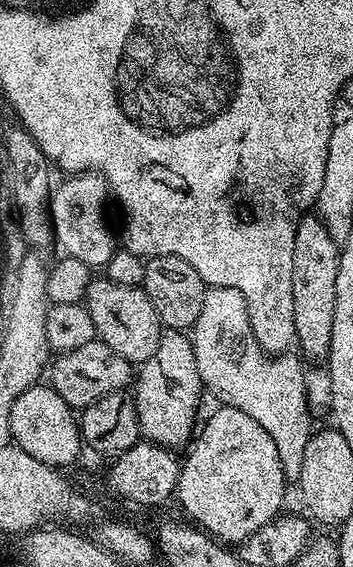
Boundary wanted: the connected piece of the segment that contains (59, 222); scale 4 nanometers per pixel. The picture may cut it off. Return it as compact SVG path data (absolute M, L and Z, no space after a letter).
M76 172L51 191L52 231L55 245L60 245L65 255L93 268L107 267L110 256L118 248L118 238L108 227L104 209L110 206L110 191L106 179L95 172Z

